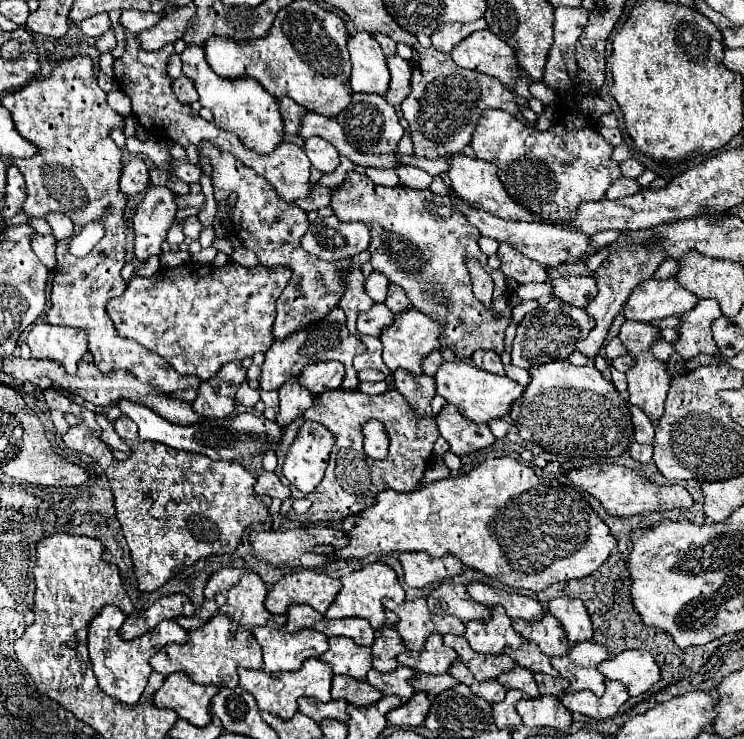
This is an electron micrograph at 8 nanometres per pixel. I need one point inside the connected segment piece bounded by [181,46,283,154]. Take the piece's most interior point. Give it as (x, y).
(241, 106)

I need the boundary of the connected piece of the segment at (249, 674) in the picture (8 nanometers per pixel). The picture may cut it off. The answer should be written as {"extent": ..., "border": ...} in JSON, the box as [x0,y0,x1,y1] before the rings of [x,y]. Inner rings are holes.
{"extent":[239,660,333,720],"border":[[[305,660],[305,664],[297,672],[267,674],[263,670],[245,670],[245,668],[239,670],[239,686],[243,690],[247,690],[249,694],[253,694],[259,710],[267,710],[283,720],[291,720],[291,716],[297,712],[299,696],[313,696],[321,702],[329,702],[331,700],[331,694],[329,694],[331,680],[333,680],[333,672],[331,672],[329,664],[325,664],[321,660]]]}

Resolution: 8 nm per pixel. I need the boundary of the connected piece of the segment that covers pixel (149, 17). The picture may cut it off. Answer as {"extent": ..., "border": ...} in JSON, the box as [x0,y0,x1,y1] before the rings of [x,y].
{"extent":[119,10,161,34],"border":[[[125,10],[125,12],[121,12],[121,16],[119,16],[119,24],[121,24],[125,30],[129,30],[129,32],[139,34],[139,32],[151,28],[153,24],[157,24],[159,18],[161,18],[161,16],[153,16],[151,12]]]}

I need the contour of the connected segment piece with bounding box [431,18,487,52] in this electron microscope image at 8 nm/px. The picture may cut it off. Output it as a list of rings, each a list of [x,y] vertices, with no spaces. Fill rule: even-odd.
[[[485,18],[475,20],[475,22],[469,22],[469,24],[441,24],[441,26],[431,34],[431,40],[433,40],[433,46],[435,46],[439,52],[451,52],[463,38],[467,38],[467,36],[471,36],[473,32],[483,30],[483,28],[487,28]]]

